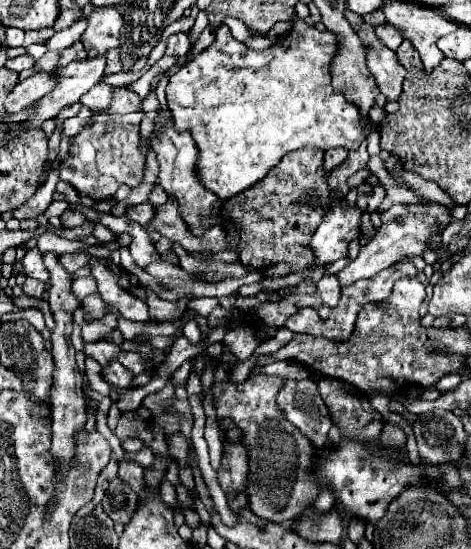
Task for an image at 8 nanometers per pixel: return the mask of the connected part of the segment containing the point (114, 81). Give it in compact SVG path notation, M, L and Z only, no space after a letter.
M141 57L134 64L132 71L128 73L122 72L122 73L102 77L100 82L105 82L113 87L122 87L128 83L138 80L142 76L142 68L145 67L146 63L147 63L147 58Z

